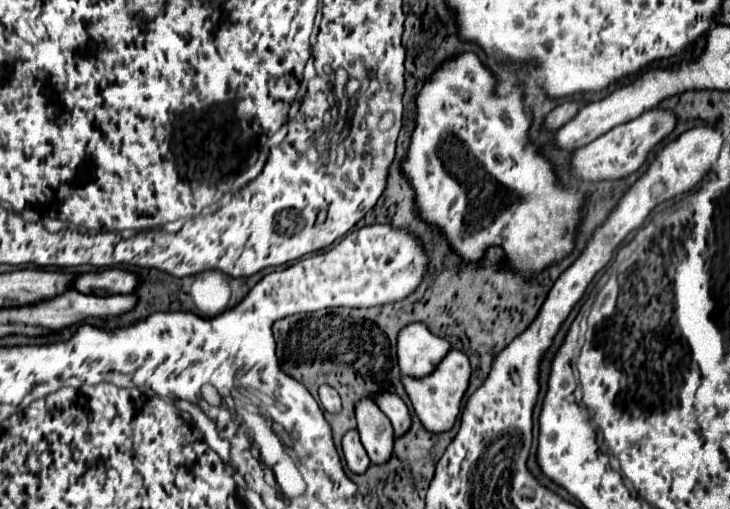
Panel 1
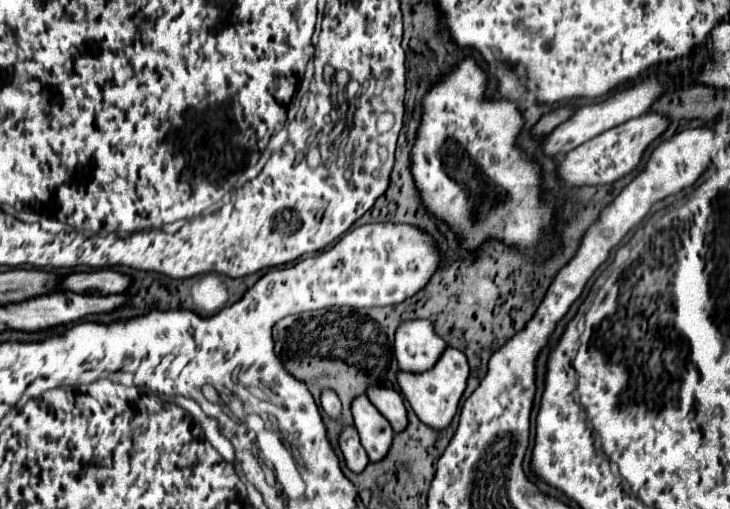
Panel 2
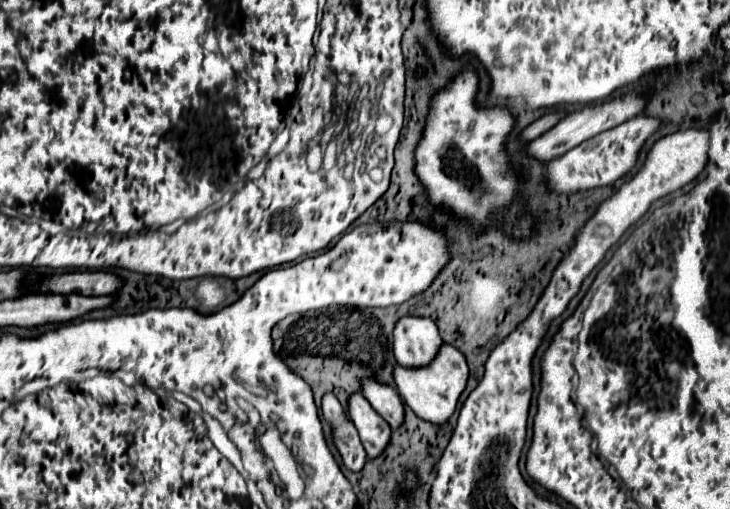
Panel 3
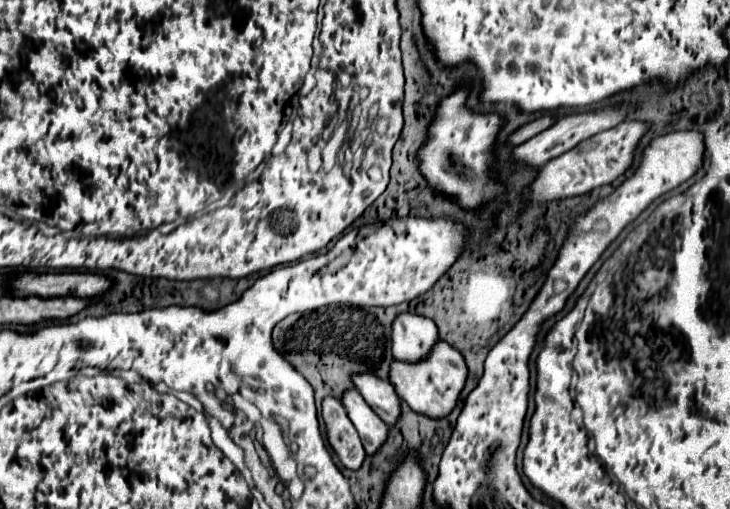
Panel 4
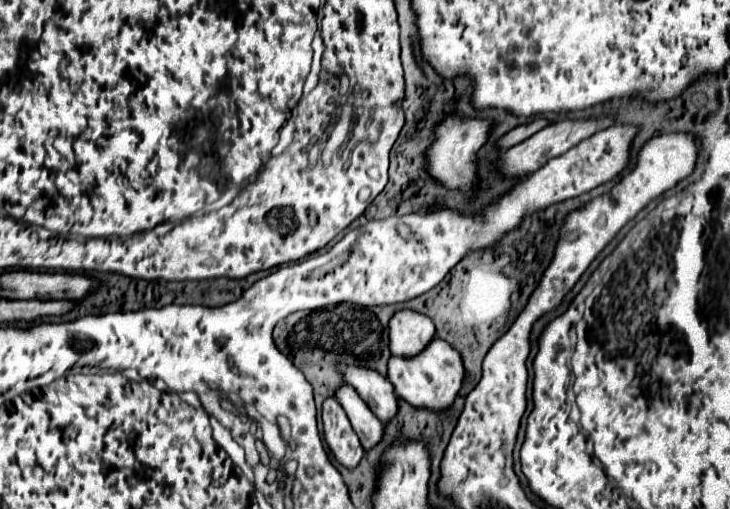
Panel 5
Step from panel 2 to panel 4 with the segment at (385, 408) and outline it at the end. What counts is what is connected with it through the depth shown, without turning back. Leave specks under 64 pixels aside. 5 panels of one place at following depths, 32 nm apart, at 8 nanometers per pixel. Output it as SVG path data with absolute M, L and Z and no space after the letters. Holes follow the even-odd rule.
M354 372L352 384L362 392L362 398L386 424L394 424L398 420L400 398L388 380L380 380L374 372Z

